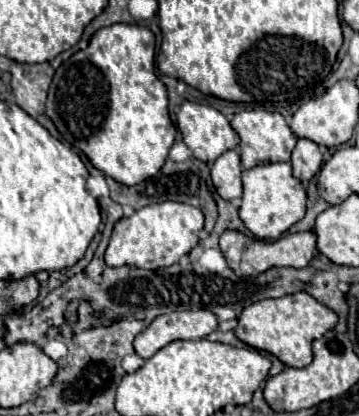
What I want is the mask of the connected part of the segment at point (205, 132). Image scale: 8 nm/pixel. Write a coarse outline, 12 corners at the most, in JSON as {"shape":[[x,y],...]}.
{"shape":[[185,100],[177,128],[207,164],[239,146],[219,110]]}

